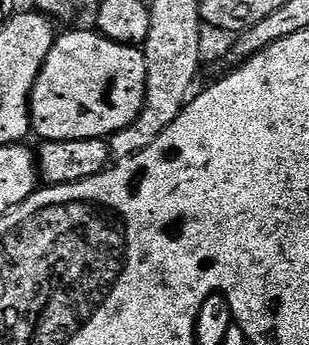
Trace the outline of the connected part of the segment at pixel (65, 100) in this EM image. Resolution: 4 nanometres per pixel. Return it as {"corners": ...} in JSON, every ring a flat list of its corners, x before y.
{"corners":[[96,30,64,32,51,46,29,96,29,119,42,141,96,140,128,128,145,104,147,66,140,47,111,42]]}

